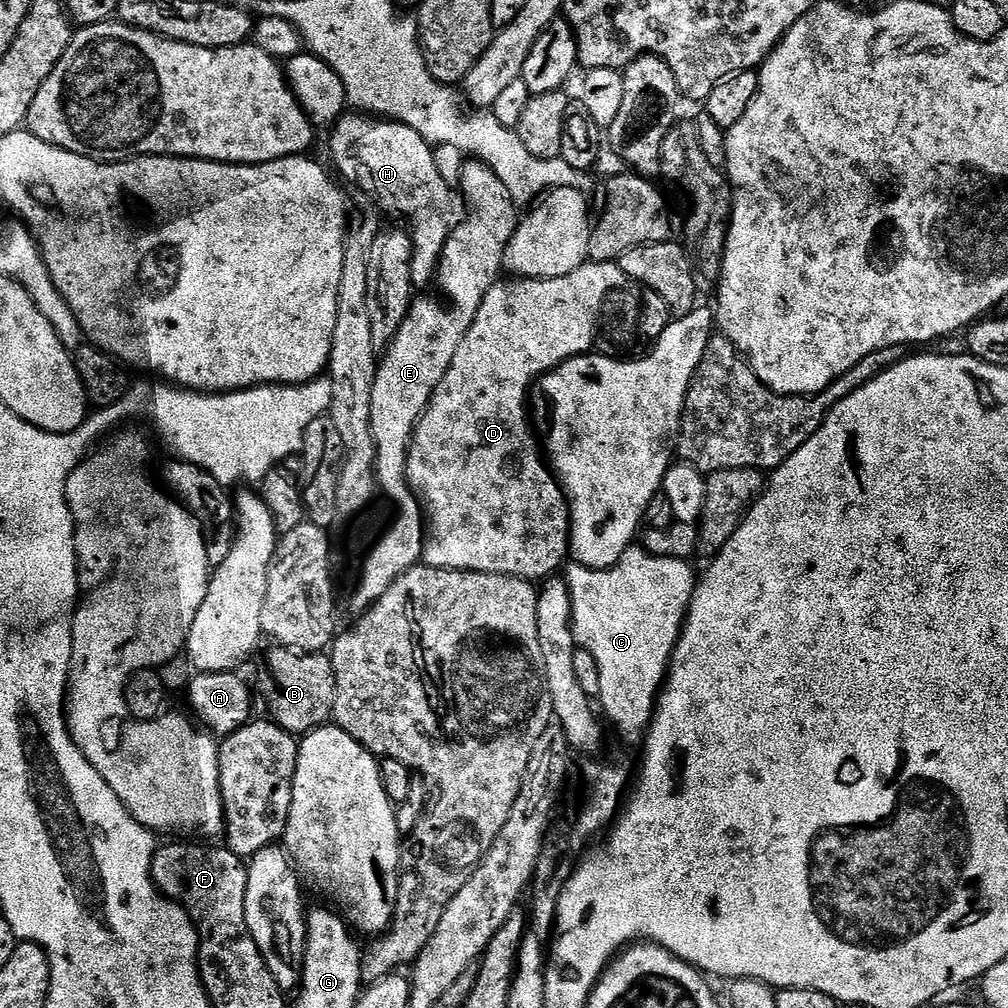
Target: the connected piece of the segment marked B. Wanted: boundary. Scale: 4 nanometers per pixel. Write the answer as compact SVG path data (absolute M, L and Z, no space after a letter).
M324 654L280 655L284 656L273 662L272 669L261 674L260 692L268 703L271 723L283 732L300 738L329 723L329 706L332 702L329 657Z

